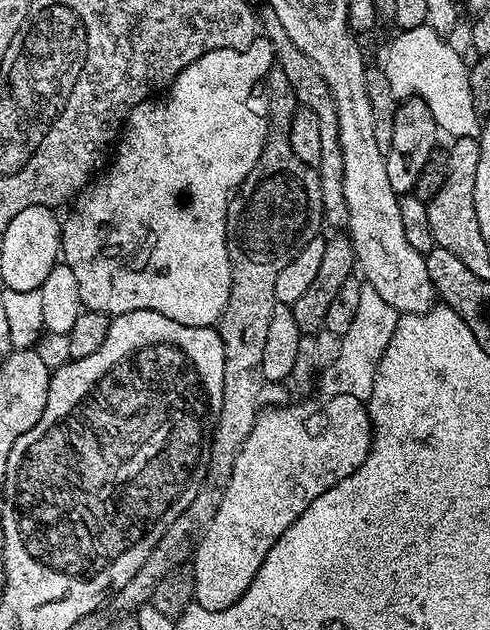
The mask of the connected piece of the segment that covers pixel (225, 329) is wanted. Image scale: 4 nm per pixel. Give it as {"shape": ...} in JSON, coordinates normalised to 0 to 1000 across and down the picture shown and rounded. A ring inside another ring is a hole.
{"shape":[[[571,108],[551,113],[547,125],[547,179],[543,184],[543,221],[531,241],[531,254],[506,273],[506,279],[486,297],[486,306],[469,316],[469,329],[461,338],[461,392],[469,408],[469,468],[451,505],[441,513],[449,540],[457,546],[457,635],[445,656],[445,670],[437,675],[437,694],[429,697],[429,735],[420,744],[420,760],[408,781],[392,786],[388,798],[335,838],[335,851],[318,857],[318,870],[302,876],[302,889],[286,895],[286,908],[253,927],[231,944],[233,962],[241,971],[273,971],[280,962],[308,954],[314,935],[335,914],[351,910],[361,898],[382,897],[402,868],[404,859],[416,851],[424,832],[433,832],[433,819],[441,819],[441,806],[449,806],[449,794],[457,794],[457,781],[473,762],[473,743],[482,737],[482,724],[498,705],[498,698],[514,686],[518,670],[531,656],[535,638],[535,579],[539,578],[539,546],[547,546],[547,514],[555,514],[555,495],[567,479],[563,470],[563,444],[571,444],[571,432],[604,413],[620,392],[659,363],[657,313],[653,311],[653,286],[643,265],[620,260],[604,241],[596,241],[596,184],[608,176],[608,154],[588,121]]]}

